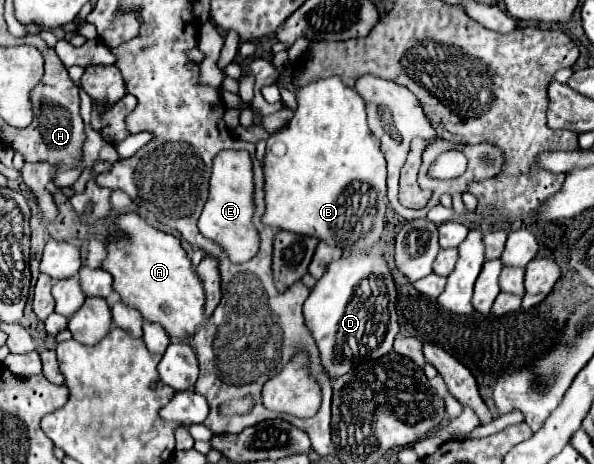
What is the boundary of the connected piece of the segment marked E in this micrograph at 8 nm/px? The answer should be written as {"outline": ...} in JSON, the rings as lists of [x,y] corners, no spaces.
{"outline":[[[222,150],[214,158],[210,176],[210,194],[198,220],[198,230],[202,236],[222,246],[226,256],[234,264],[250,260],[258,250],[258,234],[252,226],[252,212],[254,212],[252,192],[254,184],[251,156],[244,150]]]}

